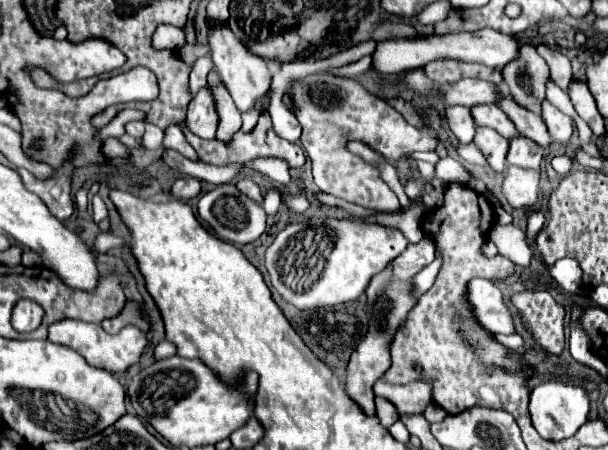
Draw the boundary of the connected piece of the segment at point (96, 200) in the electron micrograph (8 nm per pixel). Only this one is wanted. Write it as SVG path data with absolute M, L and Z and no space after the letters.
M96 194L96 196L93 197L92 206L93 220L98 224L100 220L104 219L108 215L106 205L103 202L102 198L100 198L99 194Z

